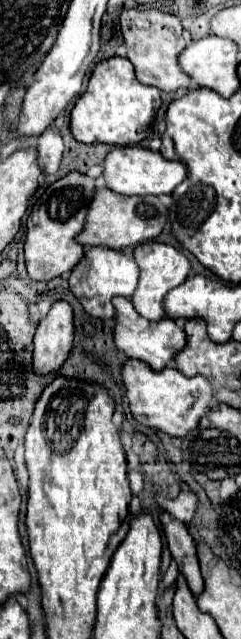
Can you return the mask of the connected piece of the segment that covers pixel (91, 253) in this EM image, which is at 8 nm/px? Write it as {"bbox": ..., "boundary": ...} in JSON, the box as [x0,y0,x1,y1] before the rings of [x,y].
{"bbox":[69,247,139,319],"boundary":[[[91,247],[85,251],[79,265],[73,269],[69,277],[69,287],[73,295],[81,301],[87,315],[97,319],[115,319],[115,307],[111,303],[113,297],[123,295],[129,297],[135,293],[135,287],[139,283],[139,267],[137,263],[127,257],[123,251],[113,251],[107,247]]]}

